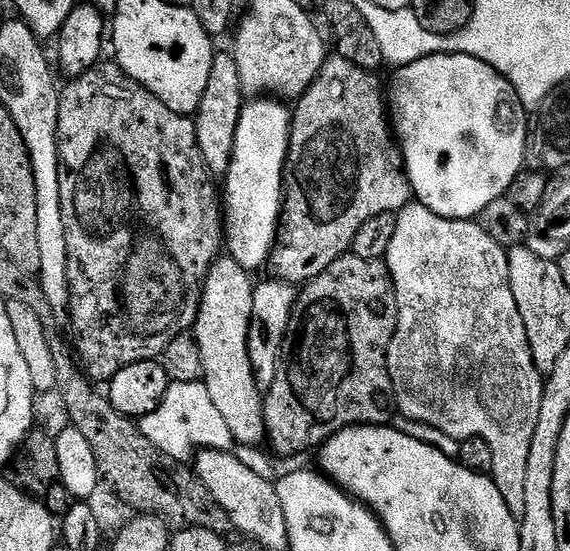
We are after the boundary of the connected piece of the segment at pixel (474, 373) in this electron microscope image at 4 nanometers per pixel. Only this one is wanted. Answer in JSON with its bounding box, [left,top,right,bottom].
[385,200,544,520]

